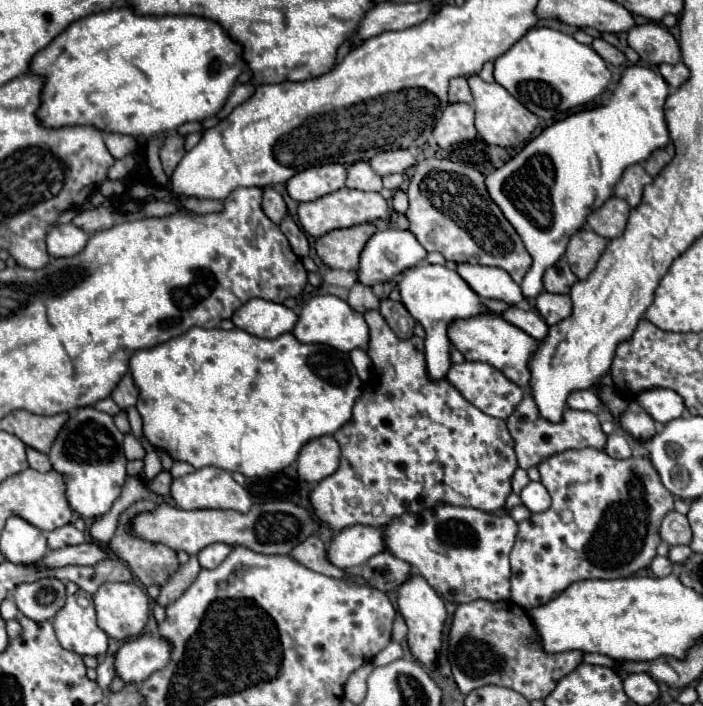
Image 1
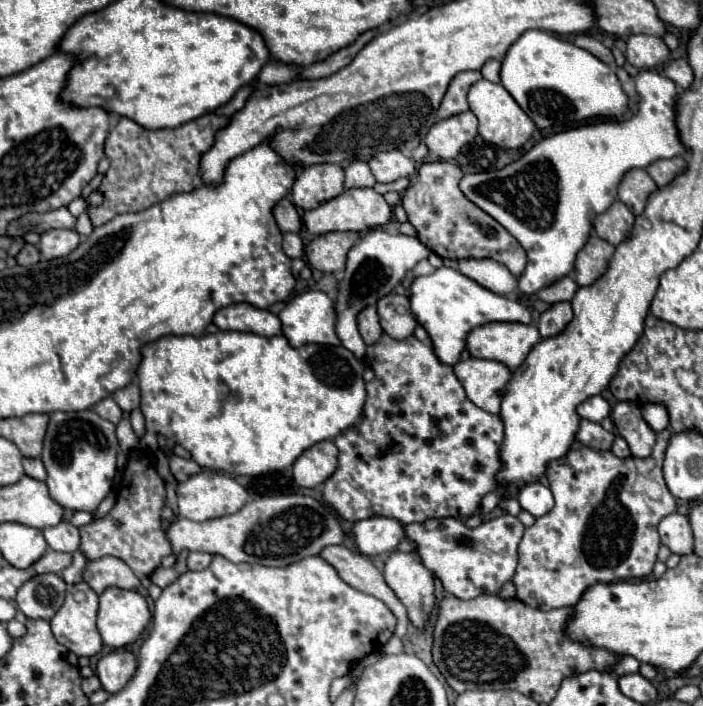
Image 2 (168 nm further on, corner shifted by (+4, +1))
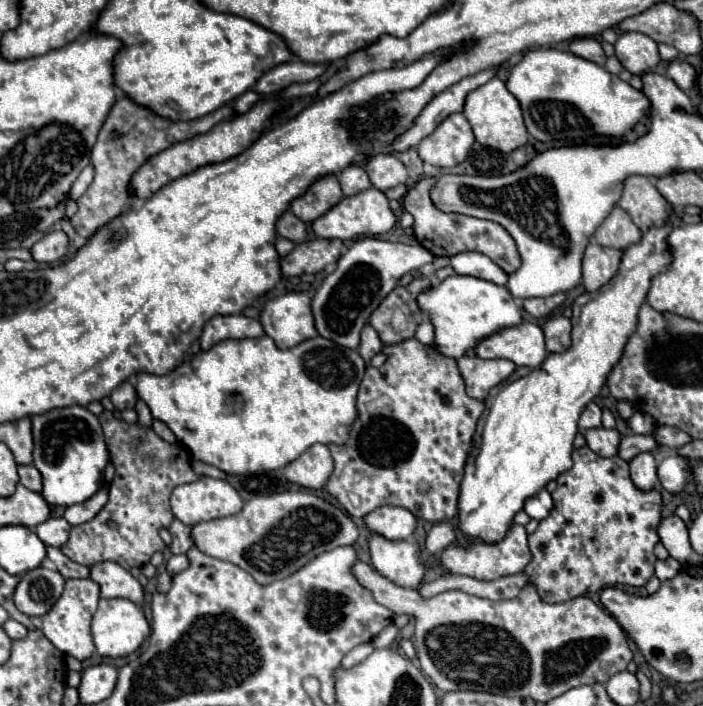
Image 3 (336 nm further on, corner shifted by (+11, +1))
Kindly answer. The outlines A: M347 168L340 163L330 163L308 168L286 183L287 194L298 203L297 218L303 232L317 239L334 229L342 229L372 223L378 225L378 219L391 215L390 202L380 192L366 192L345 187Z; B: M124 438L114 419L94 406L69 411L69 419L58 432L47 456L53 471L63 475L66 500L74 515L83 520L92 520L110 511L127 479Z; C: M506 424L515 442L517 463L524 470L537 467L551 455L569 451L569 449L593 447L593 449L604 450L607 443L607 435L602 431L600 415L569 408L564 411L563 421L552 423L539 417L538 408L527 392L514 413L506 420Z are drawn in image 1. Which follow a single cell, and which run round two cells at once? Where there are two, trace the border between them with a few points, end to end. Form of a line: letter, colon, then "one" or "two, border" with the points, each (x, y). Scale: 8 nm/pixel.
A: two, border (344, 187), (342, 186), (328, 192), (314, 200), (298, 204)
B: one
C: one

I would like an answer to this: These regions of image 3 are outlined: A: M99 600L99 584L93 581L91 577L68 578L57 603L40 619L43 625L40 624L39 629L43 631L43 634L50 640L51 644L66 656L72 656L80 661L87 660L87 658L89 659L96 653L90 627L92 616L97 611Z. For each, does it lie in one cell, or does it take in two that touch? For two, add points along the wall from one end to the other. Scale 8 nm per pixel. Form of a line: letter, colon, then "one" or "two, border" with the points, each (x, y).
A: one

